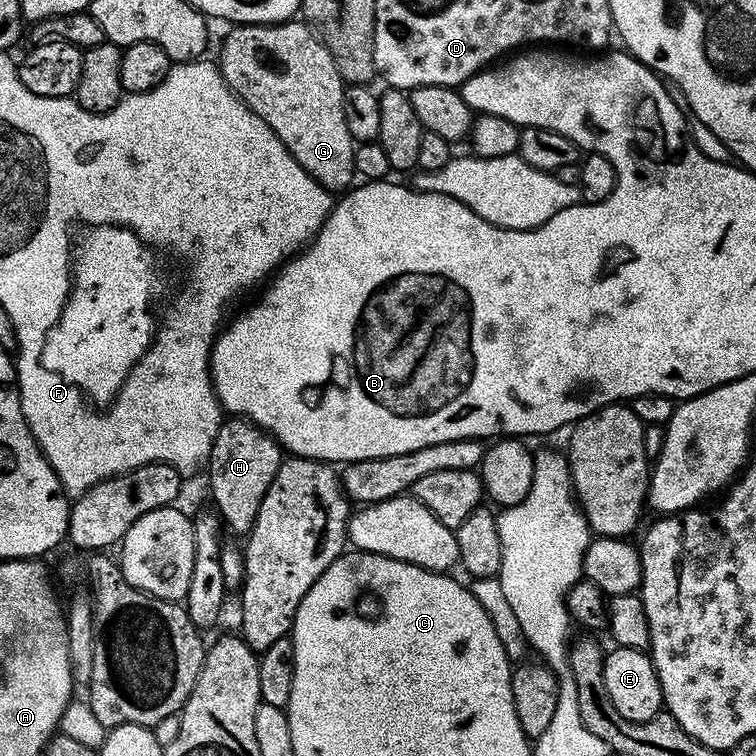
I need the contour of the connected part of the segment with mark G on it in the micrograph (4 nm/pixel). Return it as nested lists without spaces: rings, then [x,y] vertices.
[[[296,18],[285,20],[283,24],[242,24],[231,31],[220,48],[218,59],[220,73],[230,90],[251,112],[258,114],[274,134],[278,134],[286,150],[294,154],[298,166],[302,166],[308,176],[317,180],[329,193],[343,193],[356,176],[354,154],[357,141],[353,140],[350,129],[346,127],[346,113],[342,111],[346,85],[334,66],[330,50],[326,50],[320,37],[307,23]]]

